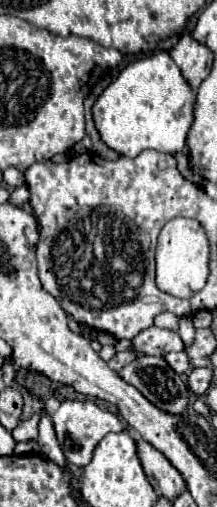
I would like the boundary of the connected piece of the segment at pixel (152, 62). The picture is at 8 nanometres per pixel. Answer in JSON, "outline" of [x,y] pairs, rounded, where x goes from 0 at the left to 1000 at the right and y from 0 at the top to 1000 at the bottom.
{"outline":[[[714,103],[677,114],[622,118],[594,130],[576,130],[567,142],[475,178],[475,185],[429,205],[429,241],[465,276],[539,304],[622,312],[641,300],[677,292],[806,304],[834,300],[853,288],[853,272],[889,241],[889,205],[899,185],[862,166],[862,158],[834,150],[834,138],[816,134],[779,103]]]}

